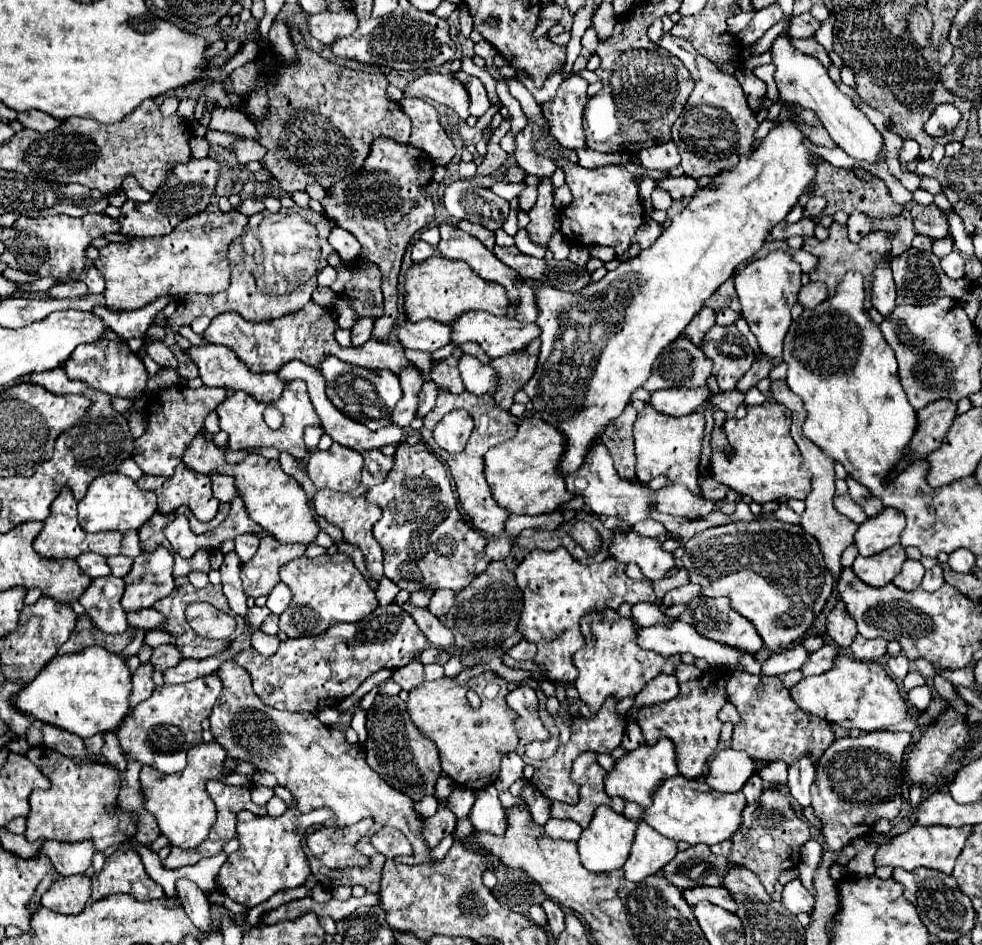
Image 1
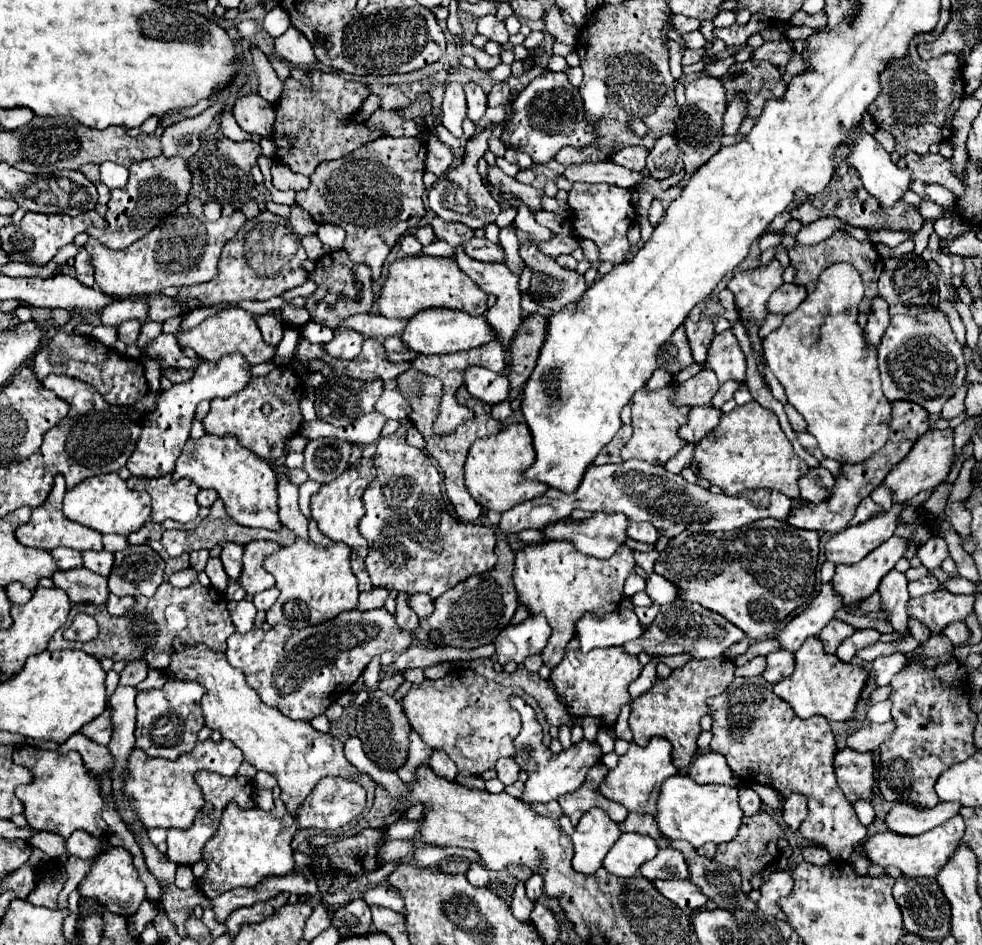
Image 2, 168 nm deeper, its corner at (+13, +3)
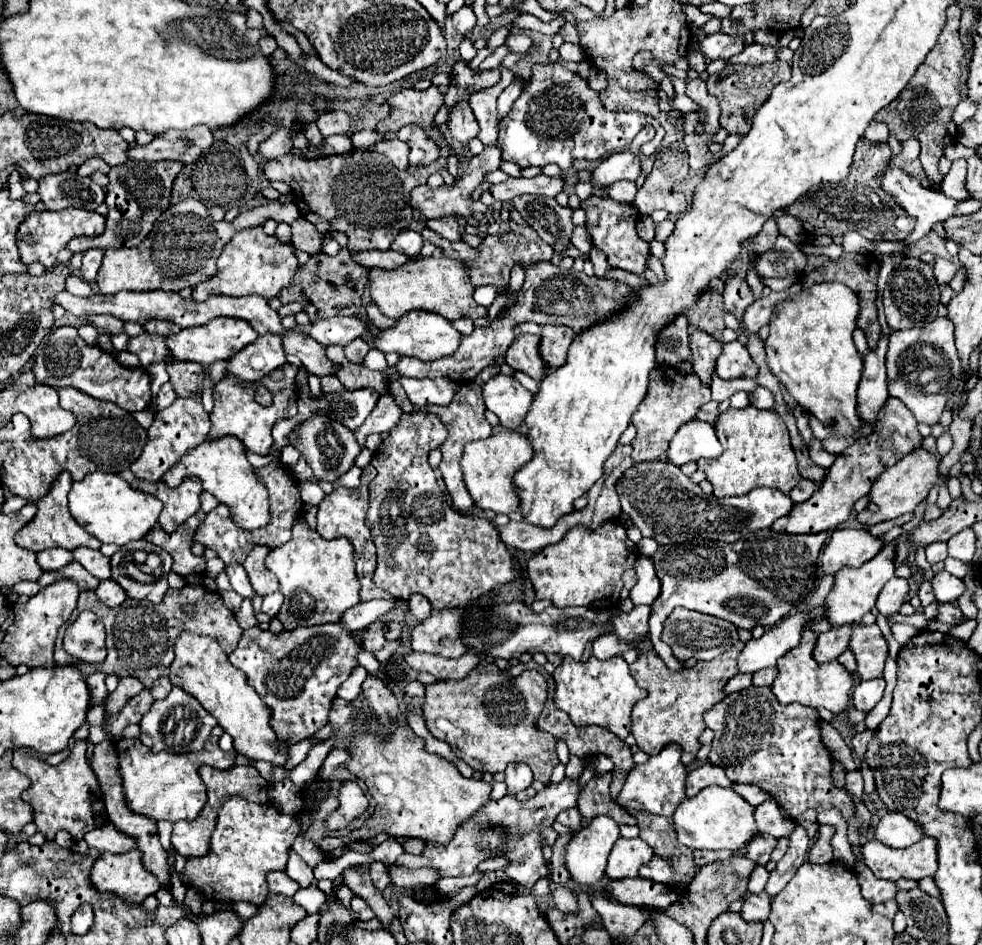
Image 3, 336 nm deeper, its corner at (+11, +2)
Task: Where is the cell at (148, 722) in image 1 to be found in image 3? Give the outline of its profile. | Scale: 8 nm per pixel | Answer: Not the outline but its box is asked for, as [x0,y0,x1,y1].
[139,687,217,753]

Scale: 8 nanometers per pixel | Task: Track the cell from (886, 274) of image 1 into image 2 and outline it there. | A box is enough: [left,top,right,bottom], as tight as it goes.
[865,296,889,346]

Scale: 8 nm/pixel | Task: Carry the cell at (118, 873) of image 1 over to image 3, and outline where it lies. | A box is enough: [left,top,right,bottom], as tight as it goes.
[91,849,159,905]

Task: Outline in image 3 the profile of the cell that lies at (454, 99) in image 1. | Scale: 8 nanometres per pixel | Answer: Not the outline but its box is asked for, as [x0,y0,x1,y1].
[447,103,479,145]

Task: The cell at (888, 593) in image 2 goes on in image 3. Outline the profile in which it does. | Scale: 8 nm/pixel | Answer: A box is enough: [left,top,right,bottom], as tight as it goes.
[877,577,909,615]

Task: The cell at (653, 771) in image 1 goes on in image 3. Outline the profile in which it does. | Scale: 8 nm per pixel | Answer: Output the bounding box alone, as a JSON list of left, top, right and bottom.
[617,745,687,817]

